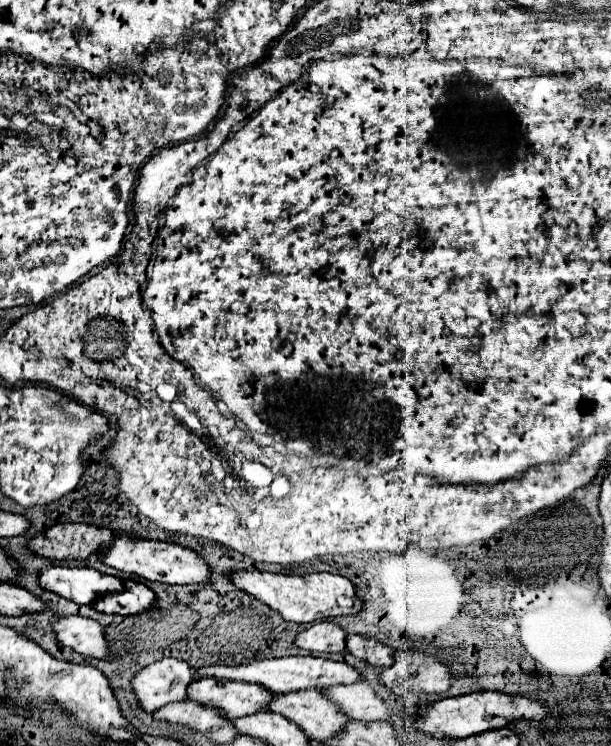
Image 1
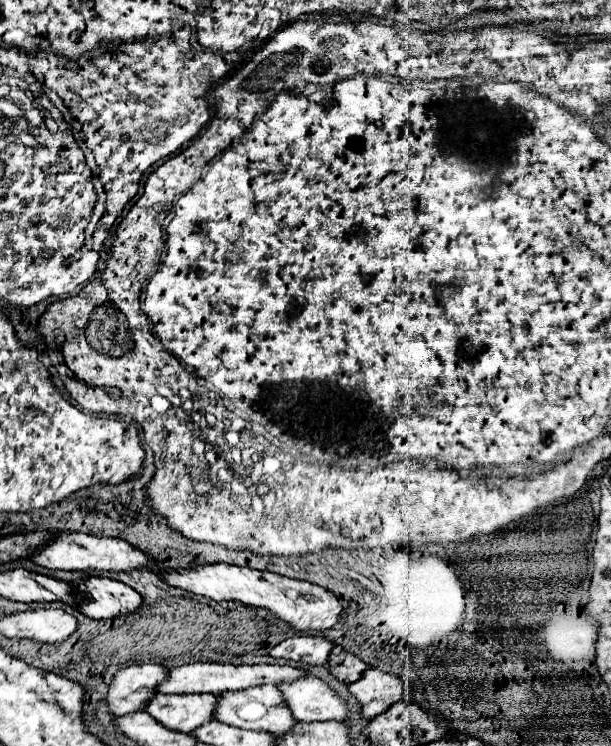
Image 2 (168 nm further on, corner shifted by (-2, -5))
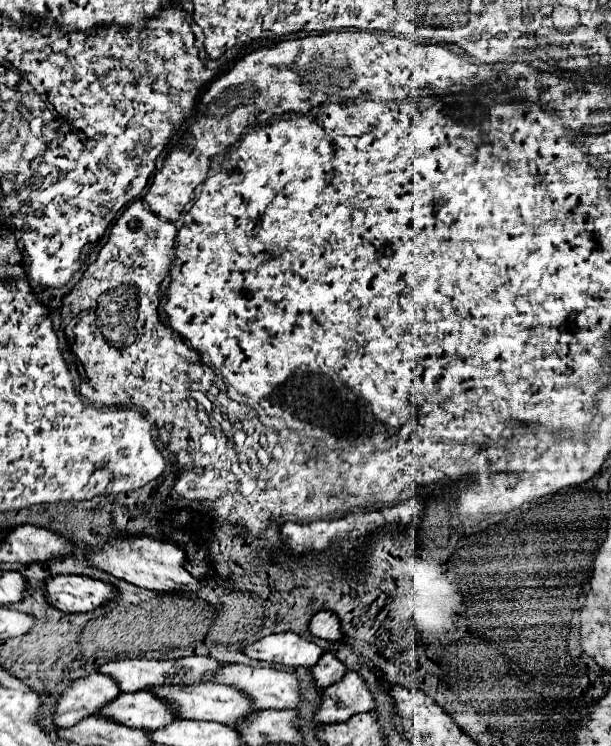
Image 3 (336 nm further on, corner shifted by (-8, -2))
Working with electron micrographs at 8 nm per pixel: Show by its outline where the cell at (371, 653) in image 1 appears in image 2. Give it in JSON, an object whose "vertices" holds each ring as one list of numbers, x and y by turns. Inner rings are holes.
{"vertices":[[334,646,334,648,332,648,328,666,330,666,330,672,332,672,338,680,342,680,342,682,346,682,346,684,358,680,358,678,362,676,362,672,368,668,366,662,362,662,356,654,344,650,342,646]]}

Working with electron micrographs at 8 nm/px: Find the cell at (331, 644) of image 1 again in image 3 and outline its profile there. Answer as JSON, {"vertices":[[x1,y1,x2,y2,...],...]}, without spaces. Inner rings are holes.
{"vertices":[[286,631,286,633,272,633,256,643,244,647,244,653,258,661,272,661,280,665,292,665,292,667,312,667,324,653,318,645,312,641]]}

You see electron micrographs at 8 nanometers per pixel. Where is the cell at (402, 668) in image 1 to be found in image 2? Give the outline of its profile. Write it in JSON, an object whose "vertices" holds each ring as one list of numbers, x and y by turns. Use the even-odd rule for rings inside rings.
{"vertices":[[368,668,358,682,348,684,348,690,362,704,364,718,374,718,382,714,406,696,404,680,396,674,388,674,378,668]]}

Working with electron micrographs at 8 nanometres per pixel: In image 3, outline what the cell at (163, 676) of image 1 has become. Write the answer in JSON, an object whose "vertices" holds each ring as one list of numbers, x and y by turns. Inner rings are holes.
{"vertices":[[90,673,86,677,74,679,58,697,54,705,52,723,56,727,76,725,78,721,96,715,106,703,120,695,118,685,100,673]]}

